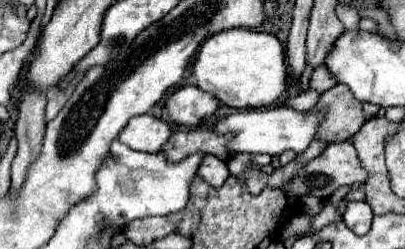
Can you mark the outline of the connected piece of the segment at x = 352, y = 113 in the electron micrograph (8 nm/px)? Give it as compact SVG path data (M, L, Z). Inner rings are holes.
M336 84L334 88L326 90L314 110L320 108L326 108L328 114L320 124L316 138L326 140L328 144L352 138L366 122L362 104L352 96L350 88L344 84Z

